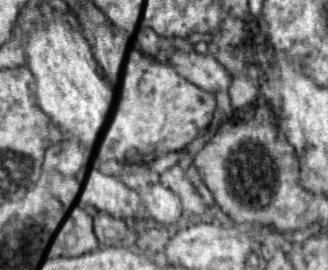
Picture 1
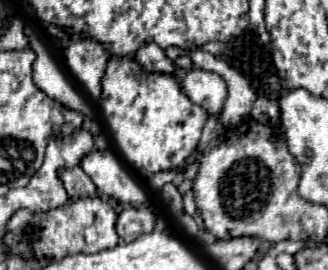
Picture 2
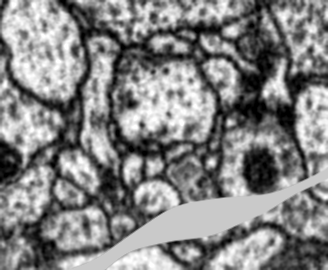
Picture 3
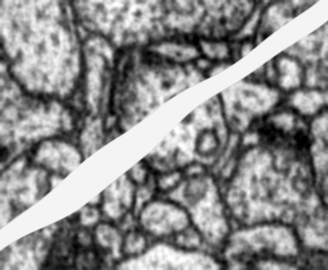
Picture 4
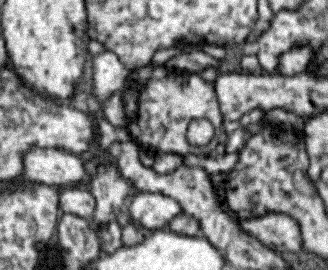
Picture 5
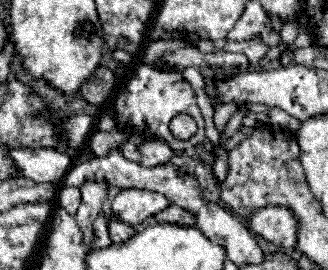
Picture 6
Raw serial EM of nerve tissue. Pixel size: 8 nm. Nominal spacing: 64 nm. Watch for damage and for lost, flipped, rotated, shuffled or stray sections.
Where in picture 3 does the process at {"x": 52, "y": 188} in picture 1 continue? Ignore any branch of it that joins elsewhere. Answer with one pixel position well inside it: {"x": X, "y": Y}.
{"x": 68, "y": 195}

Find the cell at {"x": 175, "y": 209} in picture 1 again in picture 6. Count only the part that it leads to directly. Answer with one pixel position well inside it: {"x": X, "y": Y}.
{"x": 131, "y": 208}

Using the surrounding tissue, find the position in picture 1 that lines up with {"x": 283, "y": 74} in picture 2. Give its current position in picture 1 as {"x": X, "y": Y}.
{"x": 284, "y": 64}

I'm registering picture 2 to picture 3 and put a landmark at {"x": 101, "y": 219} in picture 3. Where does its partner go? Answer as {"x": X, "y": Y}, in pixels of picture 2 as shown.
{"x": 114, "y": 217}

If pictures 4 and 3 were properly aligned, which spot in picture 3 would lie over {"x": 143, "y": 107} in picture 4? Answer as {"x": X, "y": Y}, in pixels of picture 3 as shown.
{"x": 145, "y": 102}

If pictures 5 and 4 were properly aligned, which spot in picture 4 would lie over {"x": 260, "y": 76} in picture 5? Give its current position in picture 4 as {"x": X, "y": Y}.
{"x": 265, "y": 83}

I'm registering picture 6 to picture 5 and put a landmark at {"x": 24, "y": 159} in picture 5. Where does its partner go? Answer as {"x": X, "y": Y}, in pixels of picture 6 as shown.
{"x": 32, "y": 162}

